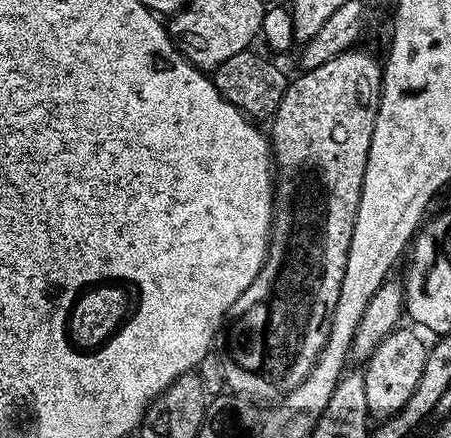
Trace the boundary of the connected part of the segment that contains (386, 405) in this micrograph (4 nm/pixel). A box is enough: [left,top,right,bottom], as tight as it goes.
[364,329,428,417]

